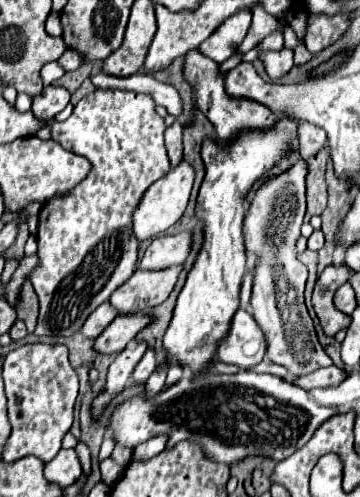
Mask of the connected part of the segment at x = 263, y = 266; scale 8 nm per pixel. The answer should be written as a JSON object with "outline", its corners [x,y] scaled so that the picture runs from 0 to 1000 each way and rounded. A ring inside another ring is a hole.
{"outline":[[[828,318],[828,326],[817,326],[794,346],[778,346],[767,354],[750,354],[739,362],[739,370],[728,370],[711,386],[706,398],[689,414],[683,439],[678,439],[678,483],[683,483],[683,503],[711,511],[711,531],[700,535],[700,551],[706,551],[706,575],[700,575],[700,636],[717,648],[717,656],[728,660],[733,676],[739,676],[739,720],[761,732],[778,732],[789,740],[800,740],[806,761],[828,761],[828,757],[850,757],[867,753],[883,740],[900,736],[922,736],[917,716],[900,708],[900,700],[889,696],[878,668],[872,668],[872,652],[867,640],[844,616],[844,571],[856,559],[856,543],[850,535],[822,519],[822,487],[833,479],[833,455],[850,431],[850,354],[856,354],[856,326]]]}

